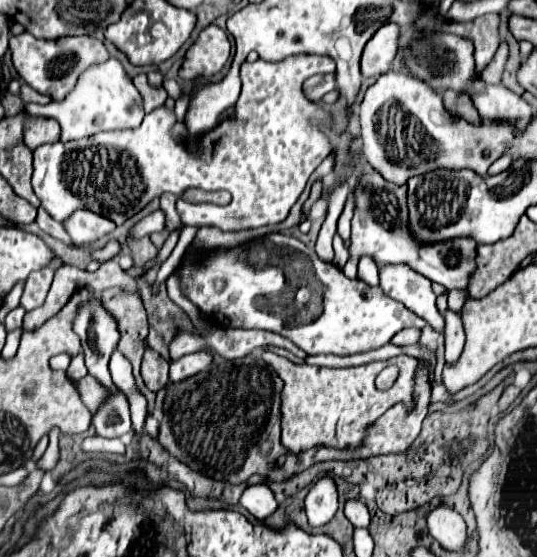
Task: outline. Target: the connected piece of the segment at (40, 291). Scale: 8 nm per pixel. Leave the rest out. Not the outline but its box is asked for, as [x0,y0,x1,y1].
[21,259,63,311]

